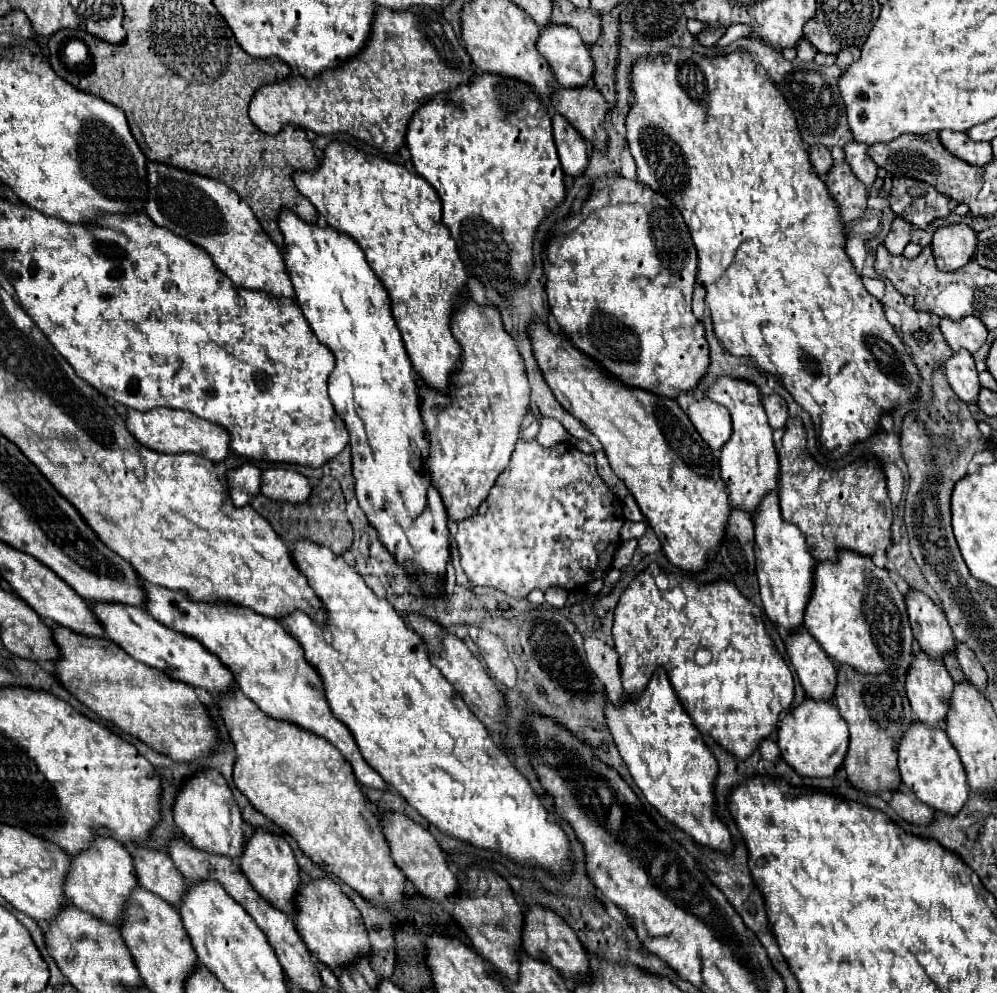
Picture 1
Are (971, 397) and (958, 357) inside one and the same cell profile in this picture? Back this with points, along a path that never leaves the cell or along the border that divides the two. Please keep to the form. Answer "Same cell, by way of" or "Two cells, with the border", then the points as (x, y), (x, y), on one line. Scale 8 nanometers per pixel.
Same cell, by way of (967, 396), (950, 370)

